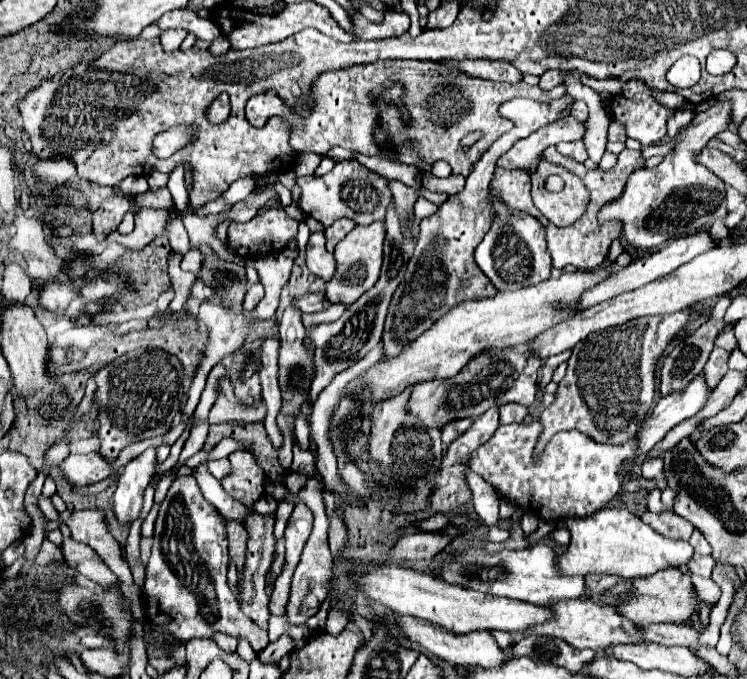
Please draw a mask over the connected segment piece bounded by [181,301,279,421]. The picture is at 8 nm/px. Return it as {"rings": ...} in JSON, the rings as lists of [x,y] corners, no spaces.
{"rings":[[[203,301],[201,307],[199,307],[197,317],[199,317],[199,321],[207,327],[209,343],[207,343],[207,349],[205,349],[203,363],[201,363],[201,367],[197,369],[197,375],[195,375],[195,379],[193,379],[193,383],[191,383],[189,393],[187,393],[187,401],[185,401],[183,407],[181,407],[181,419],[183,419],[183,421],[187,421],[187,419],[193,415],[193,411],[195,411],[195,407],[197,407],[197,403],[199,403],[201,391],[203,391],[203,387],[205,387],[205,379],[207,379],[209,371],[213,369],[213,365],[215,365],[219,359],[222,359],[219,363],[225,365],[227,374],[229,375],[231,372],[231,353],[233,353],[233,351],[240,349],[245,341],[252,343],[257,339],[275,336],[279,330],[279,324],[276,322],[275,317],[269,319],[269,321],[255,321],[251,317],[251,313],[235,313],[235,311],[223,309],[221,305],[217,305],[217,303],[213,303],[213,301]]]}

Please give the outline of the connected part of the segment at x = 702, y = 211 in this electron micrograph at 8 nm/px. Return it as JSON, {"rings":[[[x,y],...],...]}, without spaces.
{"rings":[[[715,103],[705,113],[697,113],[695,119],[677,133],[675,147],[655,169],[637,169],[631,173],[621,197],[605,203],[605,207],[599,211],[599,223],[619,221],[623,225],[621,235],[635,249],[659,247],[669,239],[677,239],[679,235],[689,235],[713,225],[713,221],[727,213],[725,185],[717,175],[707,171],[705,165],[697,163],[697,157],[707,141],[727,127],[727,103]]]}

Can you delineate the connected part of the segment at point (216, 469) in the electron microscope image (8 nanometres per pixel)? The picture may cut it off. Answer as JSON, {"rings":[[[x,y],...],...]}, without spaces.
{"rings":[[[225,457],[225,459],[213,459],[213,461],[209,461],[209,463],[207,463],[207,465],[209,465],[209,471],[211,471],[211,475],[213,475],[213,477],[223,479],[223,477],[228,475],[229,463],[226,458],[228,457]]]}

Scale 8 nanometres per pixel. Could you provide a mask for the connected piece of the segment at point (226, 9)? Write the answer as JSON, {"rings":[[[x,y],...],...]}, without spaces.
{"rings":[[[291,3],[281,13],[273,13],[273,15],[261,15],[261,13],[255,13],[251,9],[239,9],[239,7],[233,7],[233,5],[221,5],[221,7],[215,7],[211,11],[211,19],[217,23],[217,27],[223,33],[223,37],[231,43],[231,49],[257,47],[257,45],[261,45],[259,39],[261,41],[265,39],[263,43],[276,43],[301,31],[301,29],[305,29],[305,27],[313,27],[313,29],[337,39],[337,41],[345,41],[345,43],[351,41],[351,35],[347,35],[331,19],[331,15],[327,15],[325,7],[319,7],[317,3]]]}

